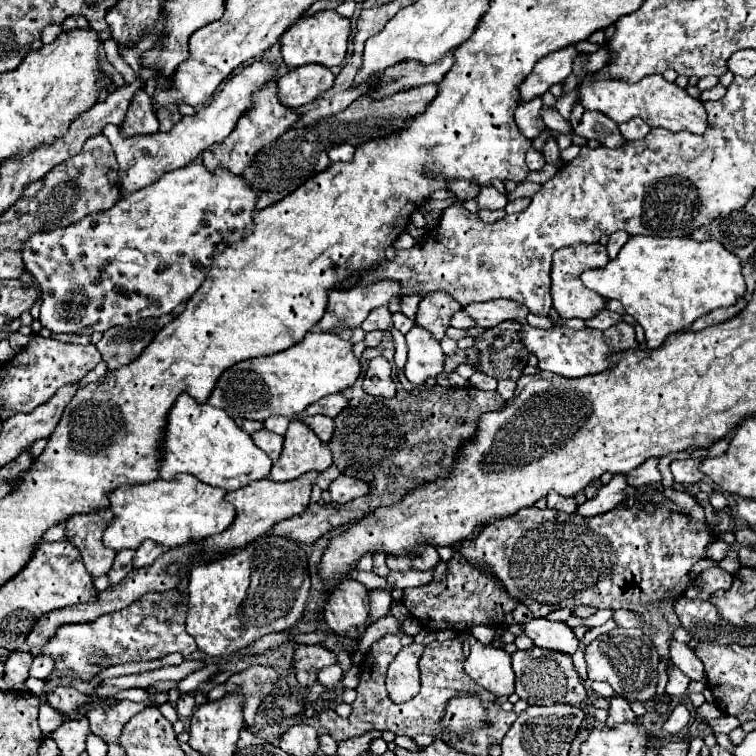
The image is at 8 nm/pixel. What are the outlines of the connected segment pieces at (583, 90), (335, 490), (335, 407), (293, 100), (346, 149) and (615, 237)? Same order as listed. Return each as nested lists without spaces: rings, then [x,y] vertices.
[[[652,74],[642,78],[636,84],[628,84],[622,80],[584,80],[580,86],[580,104],[588,110],[598,110],[612,118],[614,122],[624,122],[630,118],[640,116],[650,128],[666,128],[670,132],[692,132],[702,134],[708,126],[708,114],[700,100],[686,94],[684,88],[680,88],[674,82],[666,82],[662,74]]]
[[[338,476],[330,484],[330,496],[336,504],[346,504],[366,494],[370,494],[370,484],[366,484],[364,480],[354,480],[350,476]]]
[[[334,394],[334,396],[326,396],[326,398],[310,404],[310,408],[306,408],[306,414],[324,414],[324,416],[334,418],[344,408],[346,408],[346,398],[342,394]]]
[[[318,64],[300,66],[300,68],[288,70],[284,76],[278,78],[278,96],[280,96],[282,104],[286,104],[288,108],[298,108],[298,106],[314,102],[316,96],[322,94],[322,92],[326,92],[332,84],[334,84],[334,74],[328,68],[322,68]]]
[[[340,144],[340,146],[334,146],[332,150],[330,150],[330,160],[332,162],[350,162],[352,158],[354,158],[354,146],[350,146],[350,144]]]
[[[614,232],[614,234],[610,234],[610,236],[608,236],[608,244],[606,244],[608,256],[610,256],[610,258],[616,258],[618,252],[620,252],[620,248],[626,244],[628,238],[630,238],[630,236],[628,236],[626,232]]]

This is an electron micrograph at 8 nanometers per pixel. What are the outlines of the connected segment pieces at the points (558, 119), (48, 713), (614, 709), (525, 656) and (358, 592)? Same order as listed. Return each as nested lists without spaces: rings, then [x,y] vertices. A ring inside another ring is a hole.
[[[542,106],[542,112],[540,112],[544,124],[550,128],[550,130],[556,130],[560,134],[570,134],[570,124],[558,114],[556,108],[548,108],[548,106]]]
[[[48,704],[40,706],[40,716],[38,716],[38,725],[44,734],[43,737],[47,738],[62,724],[62,714],[56,714],[56,710],[52,710]]]
[[[614,696],[614,698],[610,700],[606,724],[608,724],[608,726],[618,726],[618,724],[624,724],[624,722],[634,724],[634,722],[636,722],[636,714],[632,712],[628,700],[622,700],[620,696]]]
[[[542,648],[518,650],[512,654],[512,668],[516,672],[516,694],[520,700],[536,706],[554,706],[554,704],[580,704],[586,698],[586,690],[578,672],[574,670],[572,658],[568,654],[550,652]]]
[[[346,578],[338,588],[330,590],[324,604],[324,622],[334,632],[342,634],[350,628],[364,626],[368,622],[370,600],[366,600],[366,586]]]

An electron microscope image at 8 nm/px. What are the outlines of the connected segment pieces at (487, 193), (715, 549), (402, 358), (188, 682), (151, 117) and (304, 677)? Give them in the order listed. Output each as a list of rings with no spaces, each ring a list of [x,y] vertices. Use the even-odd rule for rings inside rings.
[[[482,186],[476,202],[478,202],[480,208],[496,210],[496,208],[504,208],[508,204],[508,194],[506,192],[498,192],[494,186]]]
[[[718,539],[708,546],[706,556],[707,558],[718,562],[727,556],[728,551],[729,544]]]
[[[403,336],[403,344],[395,344],[396,354],[394,355],[394,362],[398,368],[398,372],[403,372],[407,360],[407,344],[405,342],[405,336]]]
[[[216,664],[204,666],[202,670],[198,670],[198,672],[190,674],[190,676],[188,676],[188,678],[184,678],[182,682],[178,682],[178,690],[180,690],[182,694],[194,694],[194,692],[196,692],[196,688],[198,688],[204,680],[208,680],[212,674],[216,674],[216,672],[218,672],[218,666],[216,666]]]
[[[140,90],[138,96],[134,96],[134,100],[128,108],[128,114],[126,114],[126,122],[120,126],[120,130],[124,136],[158,132],[158,120],[156,120],[154,104],[144,90]]]
[[[300,646],[294,650],[294,674],[300,682],[300,686],[310,688],[316,678],[318,672],[326,666],[336,664],[336,654],[332,654],[330,650],[326,650],[324,646]]]

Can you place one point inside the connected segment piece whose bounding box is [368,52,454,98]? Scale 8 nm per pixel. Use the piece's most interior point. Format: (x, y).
(402, 76)

